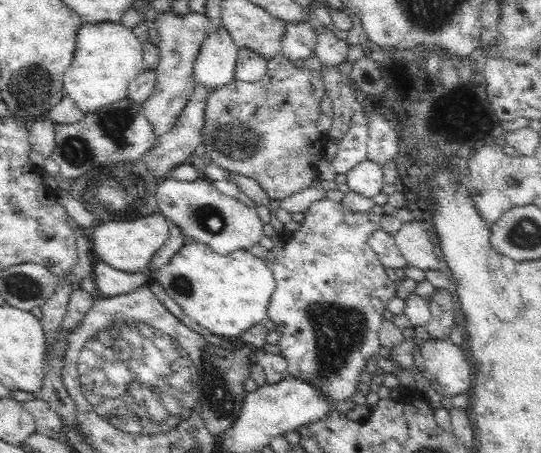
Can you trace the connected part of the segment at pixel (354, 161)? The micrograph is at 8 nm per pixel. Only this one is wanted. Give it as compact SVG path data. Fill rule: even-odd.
M354 125L340 143L333 146L334 159L329 161L335 174L348 174L355 166L367 159L369 125Z

